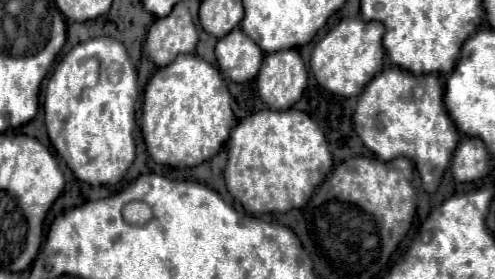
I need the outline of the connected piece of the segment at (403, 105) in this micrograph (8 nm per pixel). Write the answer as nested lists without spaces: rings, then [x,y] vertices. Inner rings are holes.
[[[386,67],[364,87],[364,91],[358,97],[358,105],[354,109],[354,115],[352,115],[354,131],[362,139],[362,143],[372,153],[376,153],[376,157],[380,161],[392,161],[396,157],[410,159],[416,165],[416,169],[422,177],[422,185],[428,193],[436,191],[436,187],[438,187],[438,183],[452,159],[452,151],[458,145],[458,129],[452,123],[452,119],[448,117],[442,97],[444,97],[444,89],[442,89],[442,83],[436,75],[418,75],[416,77],[404,69]]]

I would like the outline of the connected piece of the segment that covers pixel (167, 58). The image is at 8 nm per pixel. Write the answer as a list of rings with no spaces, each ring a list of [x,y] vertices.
[[[178,3],[168,17],[156,19],[148,29],[146,53],[158,67],[170,65],[180,53],[194,53],[198,33],[184,3]]]

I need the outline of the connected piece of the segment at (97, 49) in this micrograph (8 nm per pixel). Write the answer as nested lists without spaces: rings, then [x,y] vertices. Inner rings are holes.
[[[94,37],[84,43],[78,43],[60,59],[46,85],[44,123],[54,149],[80,181],[98,187],[98,185],[116,185],[124,177],[124,173],[134,161],[136,151],[132,137],[132,131],[136,127],[136,115],[134,115],[136,99],[138,99],[136,69],[130,63],[126,47],[120,41],[112,37]]]

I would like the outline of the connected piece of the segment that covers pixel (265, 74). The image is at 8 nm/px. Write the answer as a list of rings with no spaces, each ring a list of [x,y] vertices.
[[[296,49],[268,53],[256,77],[260,99],[270,109],[290,109],[304,93],[308,73]]]

